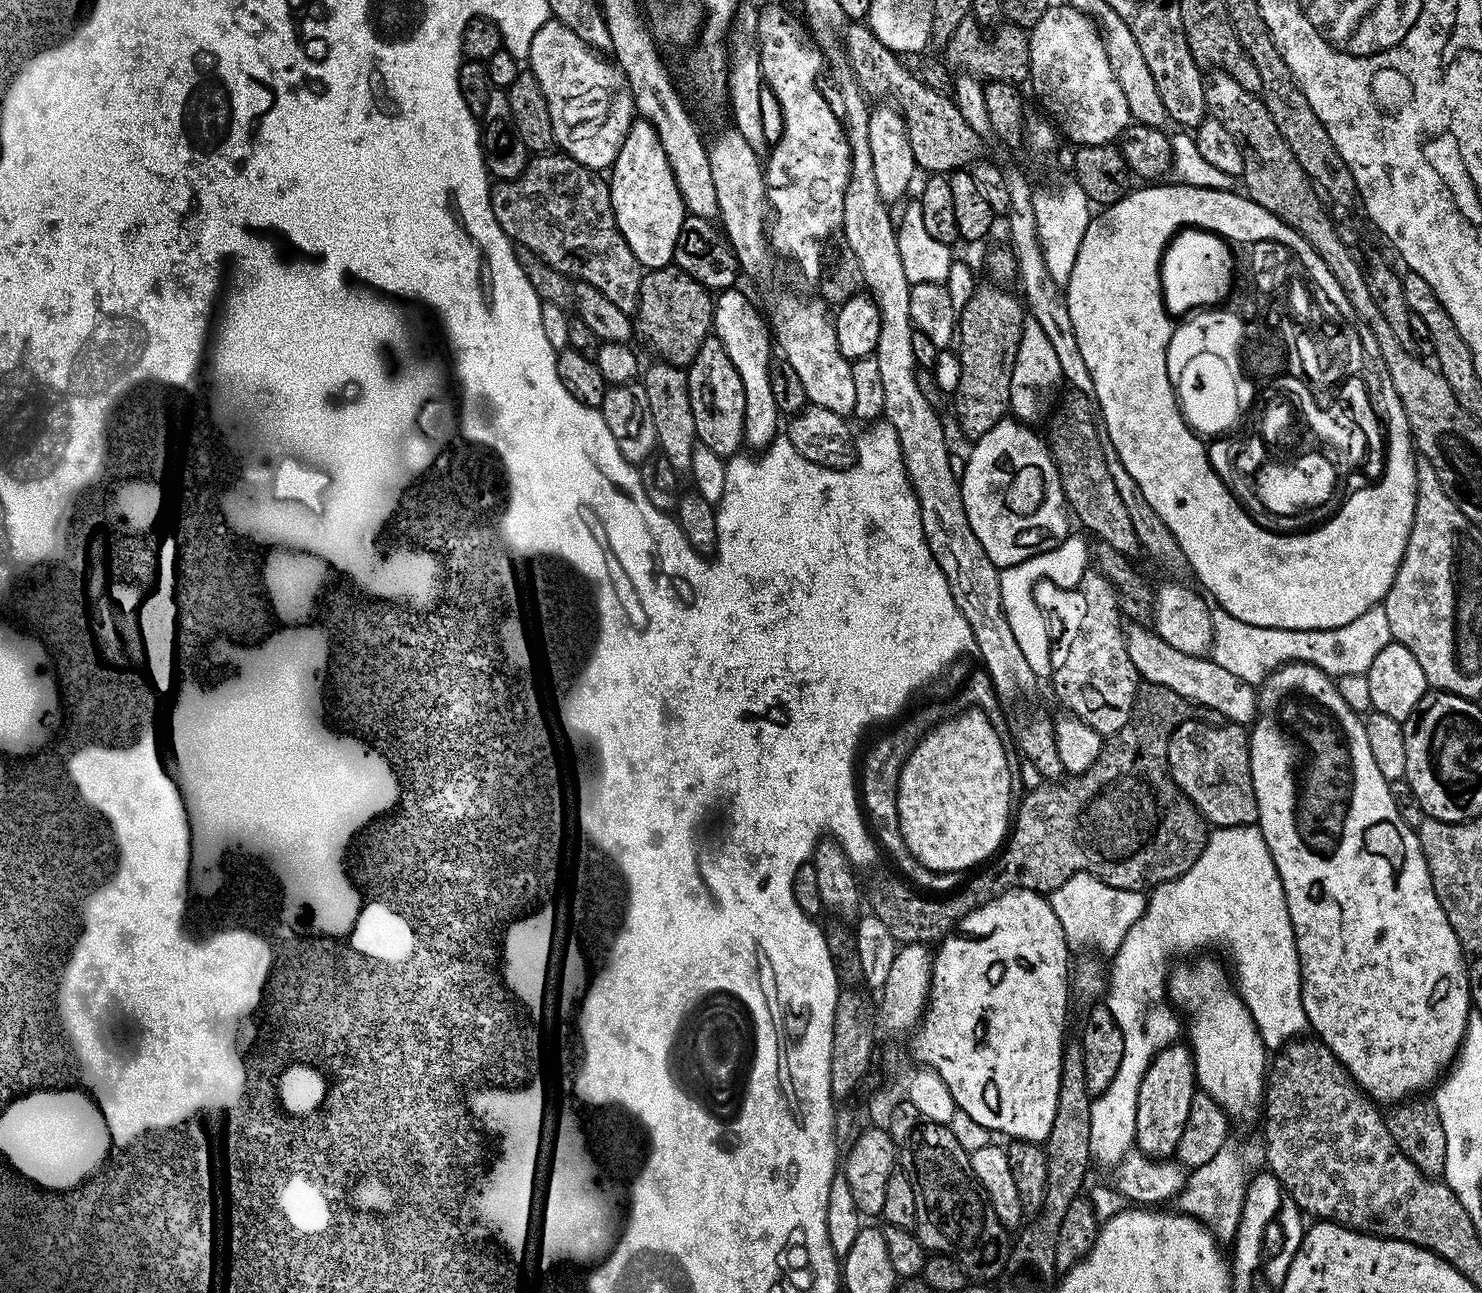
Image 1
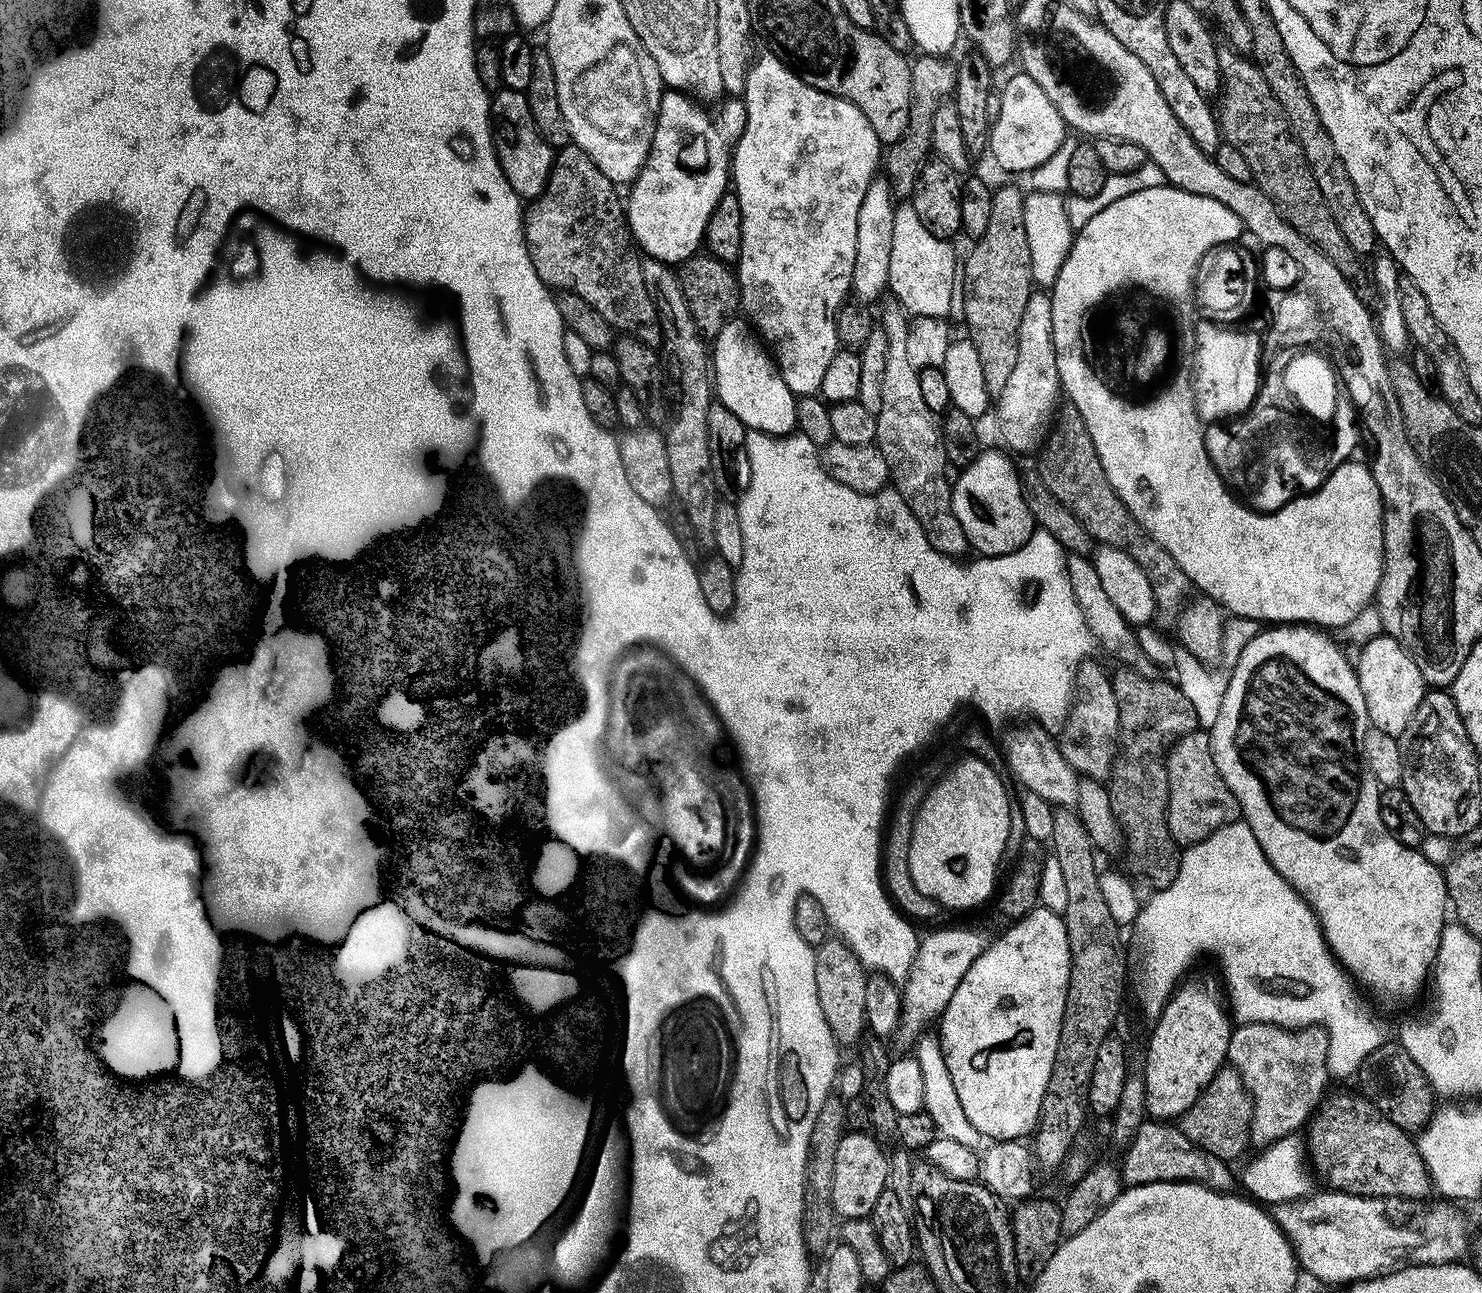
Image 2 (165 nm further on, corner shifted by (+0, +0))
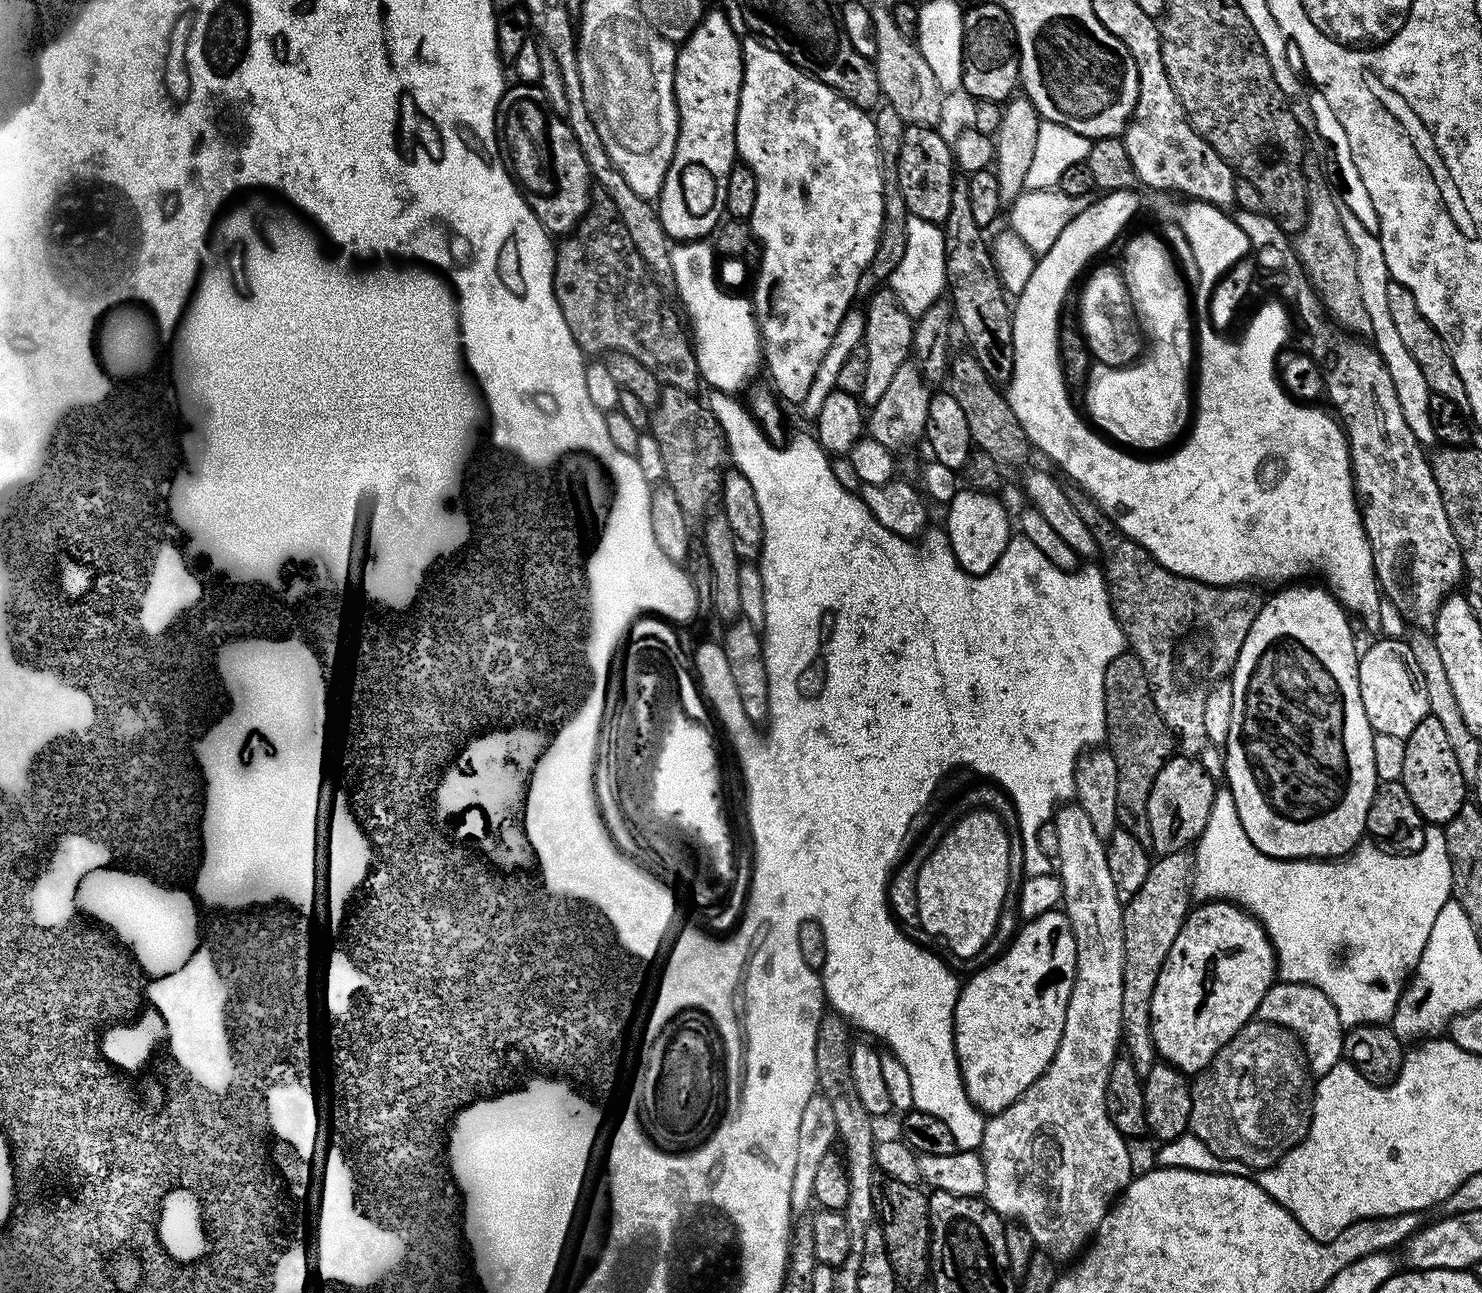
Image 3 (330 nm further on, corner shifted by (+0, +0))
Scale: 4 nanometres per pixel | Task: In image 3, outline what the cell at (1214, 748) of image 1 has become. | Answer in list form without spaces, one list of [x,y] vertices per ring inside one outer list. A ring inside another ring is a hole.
[[[1176,754],[1169,757],[1158,777],[1151,784],[1147,800],[1147,821],[1150,822],[1151,849],[1159,857],[1185,851],[1204,833],[1217,785],[1205,768],[1193,757]]]

